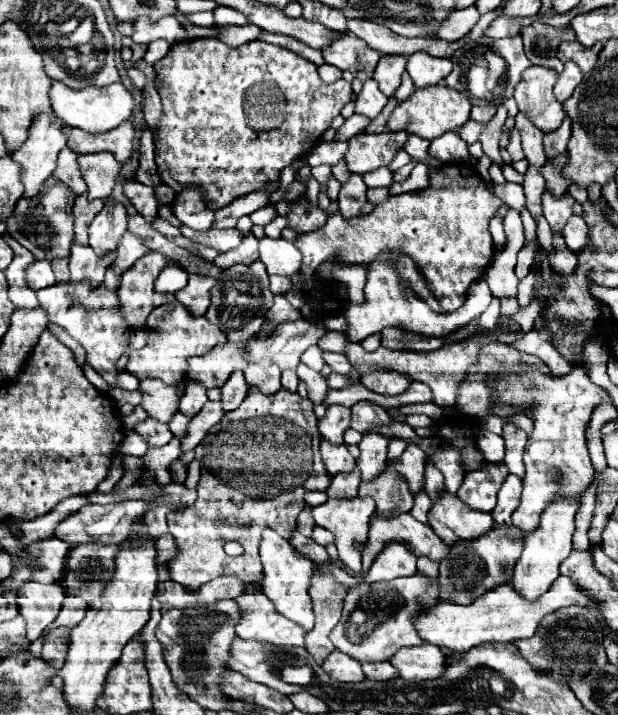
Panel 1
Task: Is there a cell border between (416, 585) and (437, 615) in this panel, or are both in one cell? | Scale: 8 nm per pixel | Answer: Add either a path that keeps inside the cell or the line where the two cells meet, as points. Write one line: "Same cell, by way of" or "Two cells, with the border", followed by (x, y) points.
Two cells, with the border (424, 643), (424, 640), (418, 635), (418, 631), (416, 631), (414, 617), (418, 617), (424, 609), (436, 605), (440, 599)

